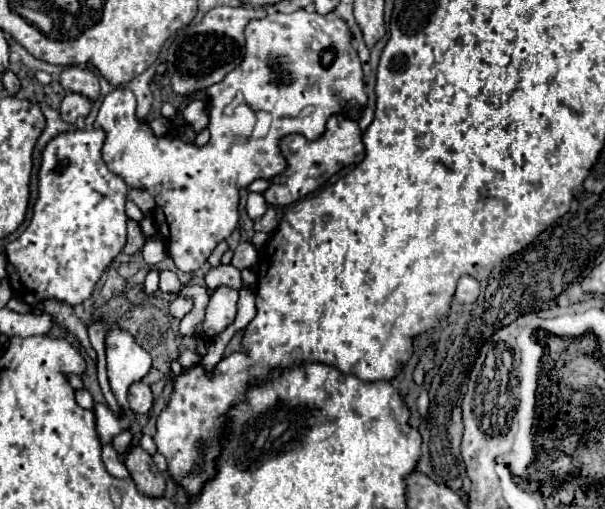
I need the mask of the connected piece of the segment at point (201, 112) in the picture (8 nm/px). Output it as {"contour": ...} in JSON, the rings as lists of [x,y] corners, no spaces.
{"contour":[[[192,100],[192,102],[182,110],[182,114],[184,114],[186,122],[188,122],[196,132],[200,132],[202,128],[208,126],[208,106],[206,106],[206,102],[202,102],[202,100]]]}

